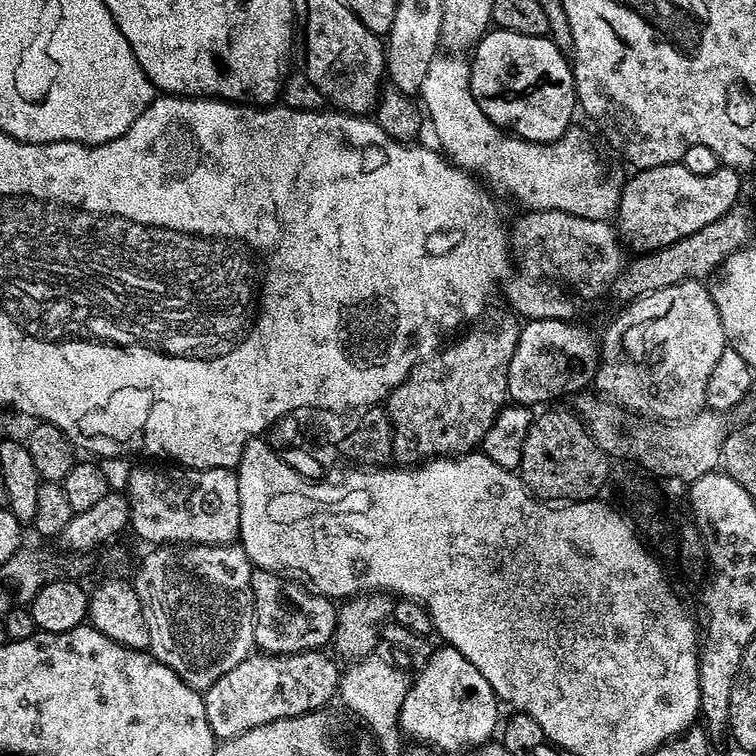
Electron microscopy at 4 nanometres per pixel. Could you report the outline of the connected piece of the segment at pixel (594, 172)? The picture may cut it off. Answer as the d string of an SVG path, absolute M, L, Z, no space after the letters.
M440 54L430 66L425 84L419 90L419 95L424 96L424 100L422 99L423 111L430 121L430 128L432 124L433 130L436 131L436 140L441 144L439 147L442 149L443 155L456 167L463 168L468 172L476 170L484 174L484 176L482 175L483 181L491 191L500 196L502 194L514 196L529 211L554 209L591 220L609 221L613 219L620 206L622 184L612 176L605 176L604 166L592 150L587 132L579 124L574 124L564 133L562 139L542 144L532 143L505 132L503 128L490 122L490 118L486 118L486 114L482 114L478 102L472 97L472 89L468 86L471 73L469 61L463 55Z

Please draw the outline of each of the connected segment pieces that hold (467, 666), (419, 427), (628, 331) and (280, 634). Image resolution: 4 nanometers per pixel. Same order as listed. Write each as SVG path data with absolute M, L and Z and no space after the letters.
M440 646L433 651L428 659L423 661L420 677L411 681L408 693L402 704L399 729L409 741L427 745L433 750L441 752L464 752L479 749L493 739L492 731L497 731L498 721L501 719L496 698L496 691L482 678L482 670L474 666L474 662L467 660L456 648Z
M504 320L497 328L476 328L457 344L441 347L436 355L420 361L386 401L388 421L392 424L392 460L400 466L415 466L426 460L445 456L462 456L483 445L484 435L508 400L508 367L514 358L514 346L521 325Z
M698 280L678 282L674 286L666 286L662 290L654 290L654 294L640 296L637 300L631 301L625 308L628 309L605 330L604 340L602 336L602 343L599 345L600 362L596 369L596 378L594 381L595 387L609 401L619 405L621 409L627 410L629 408L630 411L637 412L640 415L637 417L651 418L656 422L679 422L688 420L691 416L696 416L698 413L705 411L706 405L704 399L706 398L706 384L710 382L710 370L714 370L718 358L722 358L722 350L726 347L722 318L720 317L718 306L714 306L714 298L712 297L709 285Z
M253 571L252 605L256 615L254 638L255 647L261 653L293 656L299 652L315 652L323 649L323 644L329 645L336 635L337 605L329 597L295 582L300 583L279 572Z

